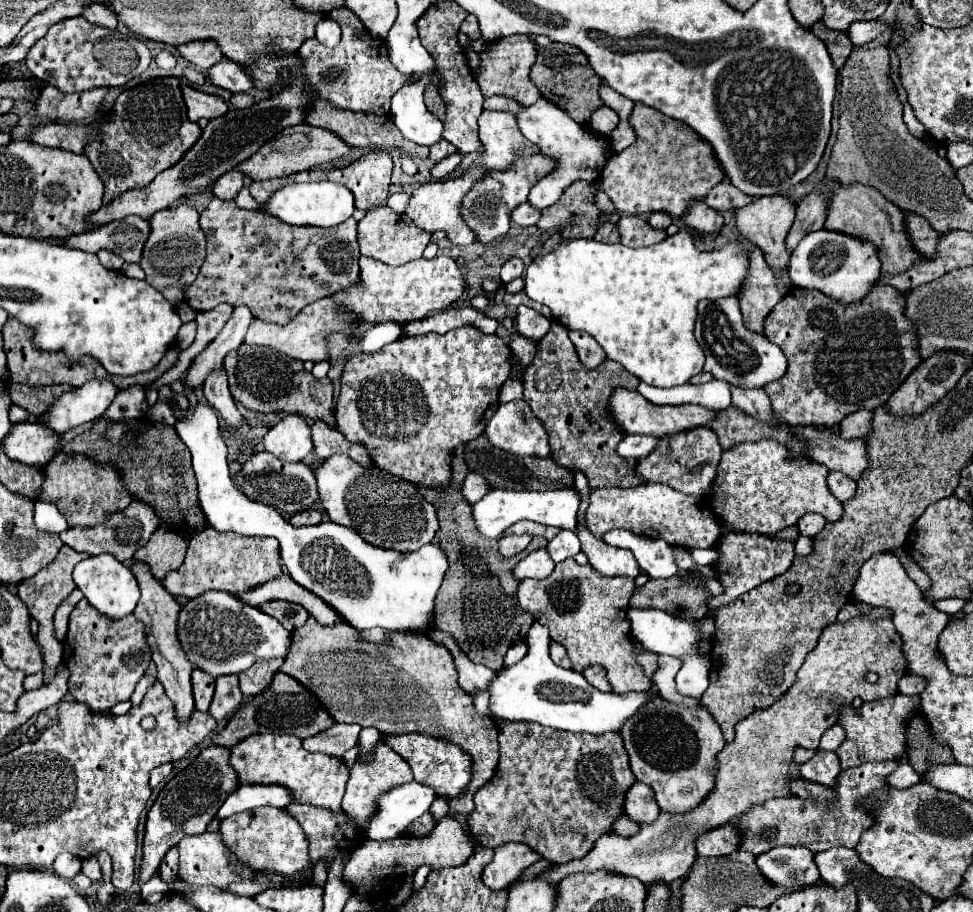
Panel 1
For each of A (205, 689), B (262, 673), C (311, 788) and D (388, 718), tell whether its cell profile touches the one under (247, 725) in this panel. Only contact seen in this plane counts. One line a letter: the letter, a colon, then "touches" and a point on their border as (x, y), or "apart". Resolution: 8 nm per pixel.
A: apart
B: touches (268, 685)
C: touches (267, 732)
D: touches (311, 692)

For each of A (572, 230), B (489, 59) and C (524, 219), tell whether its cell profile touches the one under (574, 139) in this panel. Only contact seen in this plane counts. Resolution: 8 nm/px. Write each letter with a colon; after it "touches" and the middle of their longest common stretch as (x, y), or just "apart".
A: touches (563, 191)
B: touches (532, 104)
C: touches (533, 205)

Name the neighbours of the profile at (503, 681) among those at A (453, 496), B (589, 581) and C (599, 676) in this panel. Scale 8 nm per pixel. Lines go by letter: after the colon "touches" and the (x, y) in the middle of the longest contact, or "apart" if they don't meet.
A: touches (528, 631)
B: touches (631, 690)
C: touches (593, 685)

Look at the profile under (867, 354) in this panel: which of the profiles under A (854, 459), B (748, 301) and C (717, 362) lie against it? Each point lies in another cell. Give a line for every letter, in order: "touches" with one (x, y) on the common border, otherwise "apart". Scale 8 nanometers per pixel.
A: touches (811, 425)
B: touches (773, 308)
C: touches (784, 357)

